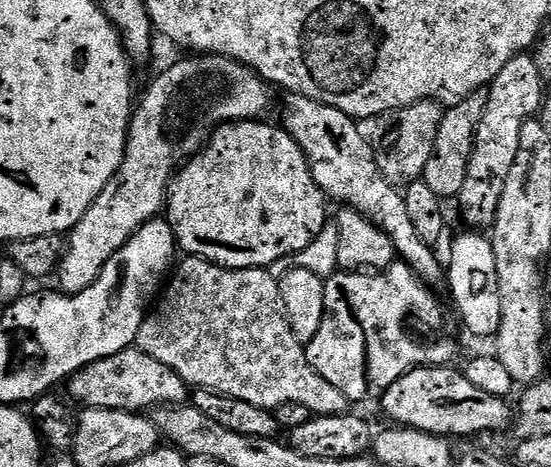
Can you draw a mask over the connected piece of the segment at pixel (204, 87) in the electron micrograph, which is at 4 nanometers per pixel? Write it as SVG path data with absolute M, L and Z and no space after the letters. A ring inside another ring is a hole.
M198 53L190 58L194 59L182 59L179 63L172 64L167 71L160 72L159 75L151 81L150 88L143 93L142 100L140 100L139 103L137 100L130 117L130 132L126 135L126 152L120 161L120 169L116 169L116 173L112 173L112 181L108 181L108 185L104 185L104 189L100 189L100 197L96 197L96 201L92 201L88 213L84 213L84 217L80 217L80 221L68 233L68 238L65 240L62 258L59 259L56 268L56 280L58 279L59 283L57 286L61 288L65 294L78 295L84 289L91 287L91 285L97 281L99 273L104 269L104 265L108 265L108 261L112 261L112 257L116 257L116 253L120 253L120 249L124 249L124 245L128 245L128 241L131 237L148 221L159 218L159 216L163 214L166 205L166 194L170 188L171 181L174 179L174 174L178 172L182 164L188 162L192 156L197 155L198 152L206 146L206 142L210 140L216 128L222 127L226 123L261 120L263 116L265 116L262 114L269 109L271 88L268 86L266 80L260 78L251 67L246 67L243 63L237 63L234 59L229 59L223 55L204 55Z

